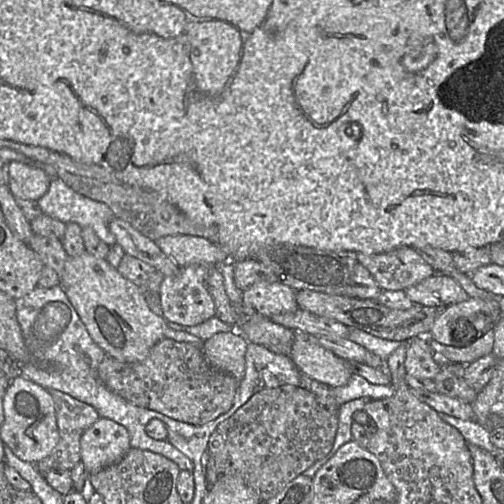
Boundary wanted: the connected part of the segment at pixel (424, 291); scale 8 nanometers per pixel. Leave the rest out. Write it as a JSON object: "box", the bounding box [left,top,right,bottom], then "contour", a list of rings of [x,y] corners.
{"box":[403,274,469,307],"contour":[[[434,274],[403,291],[414,304],[427,307],[448,307],[469,299],[453,278],[442,274]]]}

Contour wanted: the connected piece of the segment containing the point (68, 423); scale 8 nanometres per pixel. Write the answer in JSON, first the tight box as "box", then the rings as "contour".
{"box":[36,391,100,475],"contour":[[[60,391],[49,392],[54,402],[59,441],[49,456],[36,463],[42,475],[52,469],[73,469],[81,460],[82,435],[100,418],[92,406]]]}

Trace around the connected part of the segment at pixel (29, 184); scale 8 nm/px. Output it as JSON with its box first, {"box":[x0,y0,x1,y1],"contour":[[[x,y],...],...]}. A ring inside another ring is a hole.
{"box":[7,160,52,201],"contour":[[[15,160],[9,166],[7,185],[15,198],[37,201],[48,191],[52,178],[43,168]]]}

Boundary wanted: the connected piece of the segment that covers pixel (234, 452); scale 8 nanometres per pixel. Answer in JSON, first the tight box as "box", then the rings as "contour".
{"box":[207,385,338,501],"contour":[[[281,385],[276,388],[263,388],[231,417],[220,423],[212,433],[207,451],[207,483],[210,486],[225,475],[239,475],[258,494],[261,501],[269,500],[331,452],[338,425],[338,412],[327,410],[313,393],[302,387]]]}

